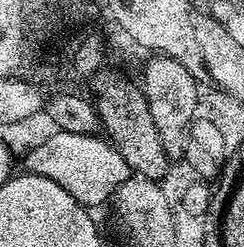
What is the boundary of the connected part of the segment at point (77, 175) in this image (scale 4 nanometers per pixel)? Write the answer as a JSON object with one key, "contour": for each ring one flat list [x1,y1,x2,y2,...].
{"contour":[[52,131,40,144,32,146,23,160,32,175,57,182,86,208,94,208,112,199,118,187,133,174,110,141,98,135,70,134,69,131]]}

